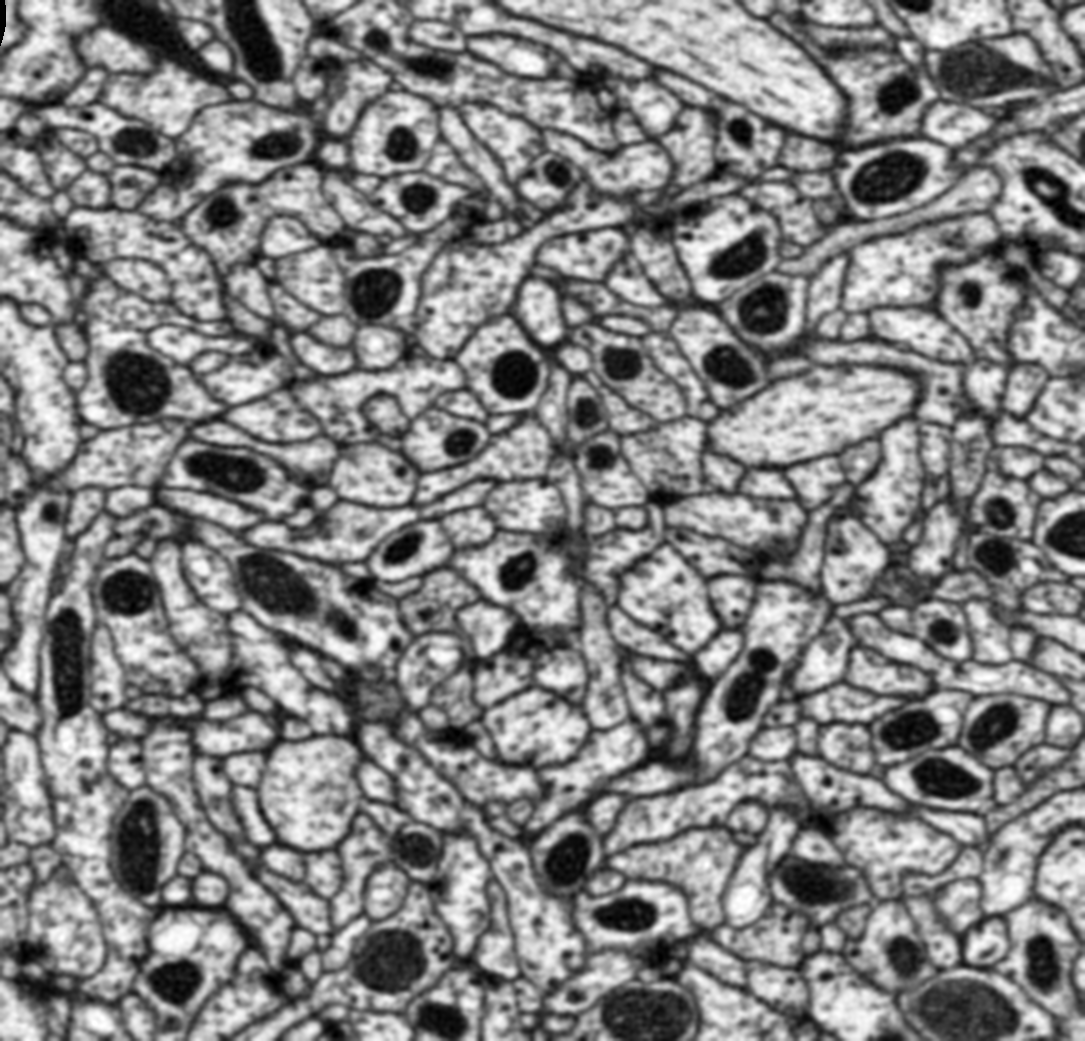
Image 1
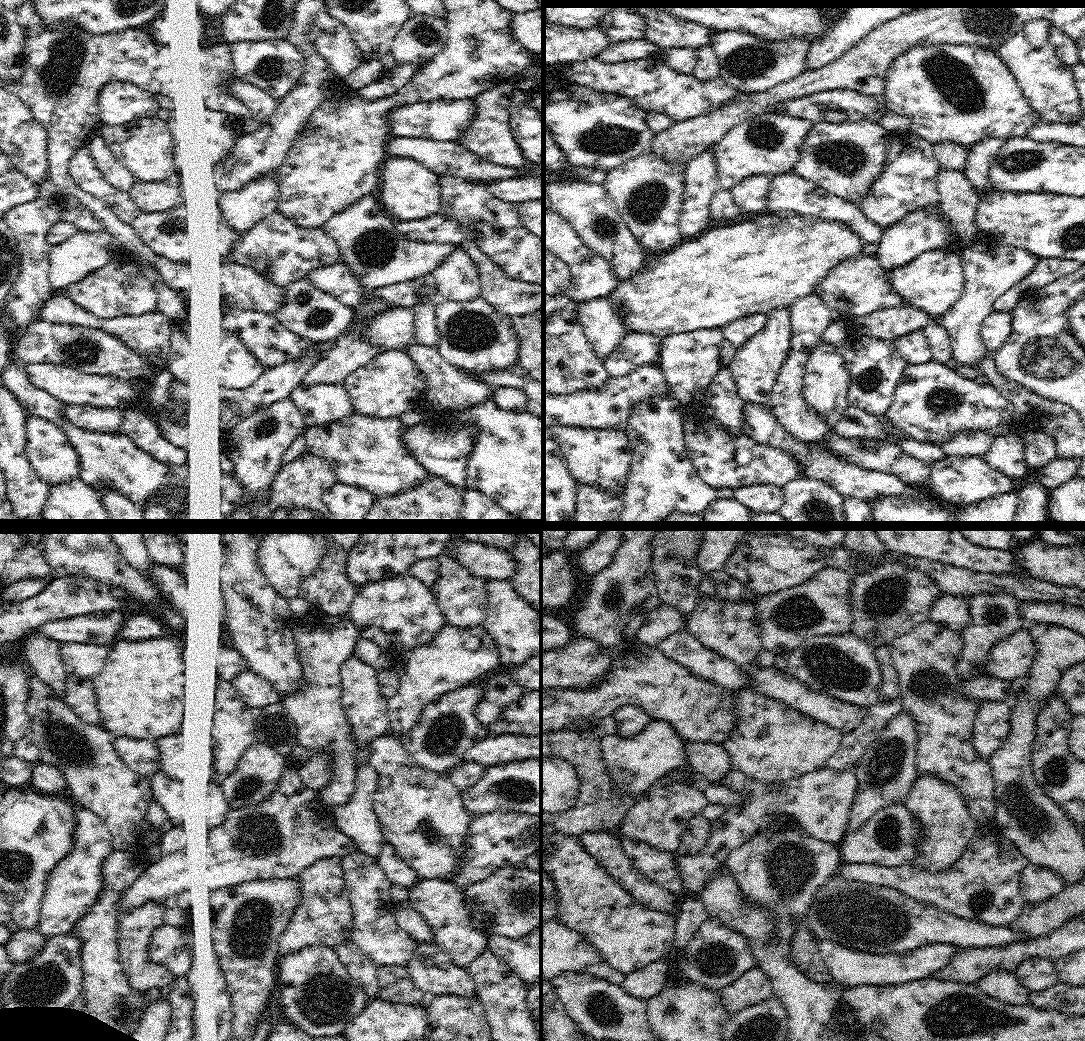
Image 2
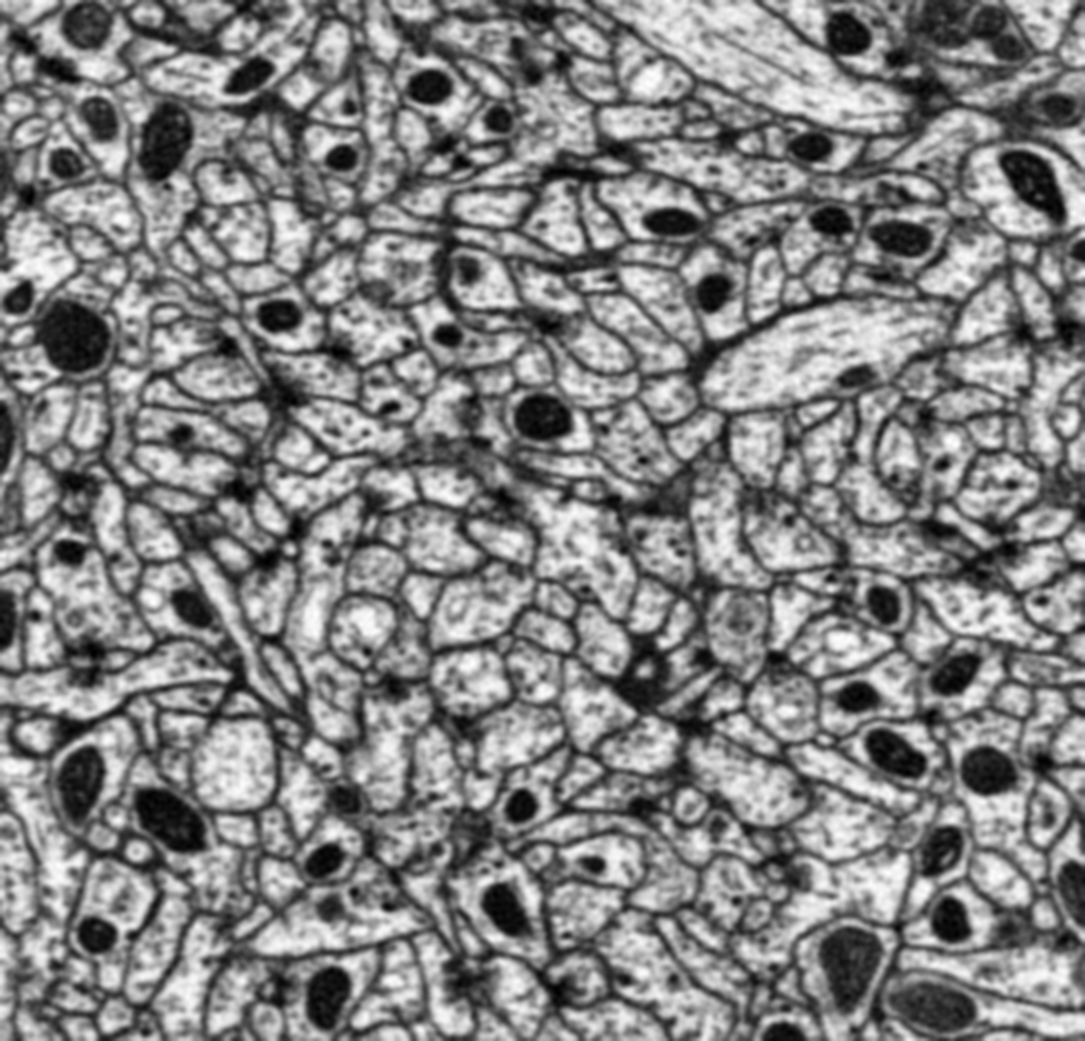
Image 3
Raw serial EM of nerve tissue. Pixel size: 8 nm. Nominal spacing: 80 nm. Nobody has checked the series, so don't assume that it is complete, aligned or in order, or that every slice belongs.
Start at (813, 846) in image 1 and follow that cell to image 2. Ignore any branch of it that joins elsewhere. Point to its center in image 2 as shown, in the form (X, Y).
(709, 759)

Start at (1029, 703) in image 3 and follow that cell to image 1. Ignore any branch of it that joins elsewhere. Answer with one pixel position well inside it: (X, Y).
(1065, 726)

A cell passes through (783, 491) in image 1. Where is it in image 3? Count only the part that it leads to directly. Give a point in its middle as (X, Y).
(689, 439)

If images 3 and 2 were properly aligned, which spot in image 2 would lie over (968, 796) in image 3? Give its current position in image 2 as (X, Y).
(912, 711)

